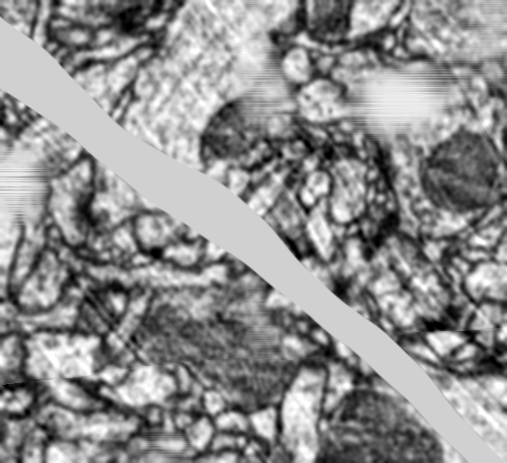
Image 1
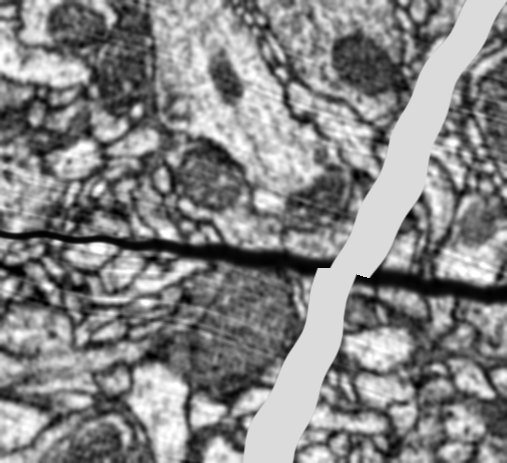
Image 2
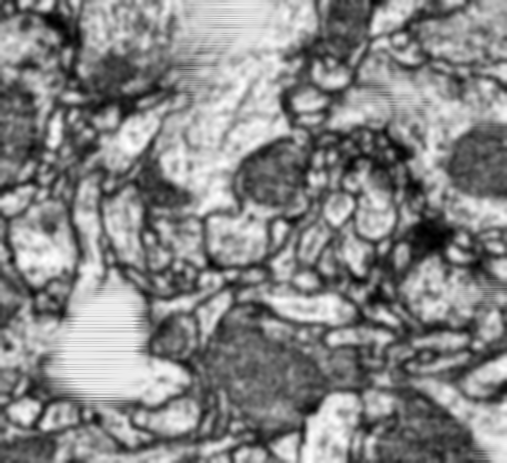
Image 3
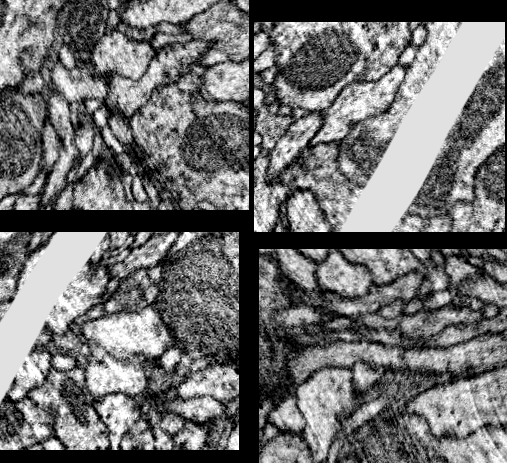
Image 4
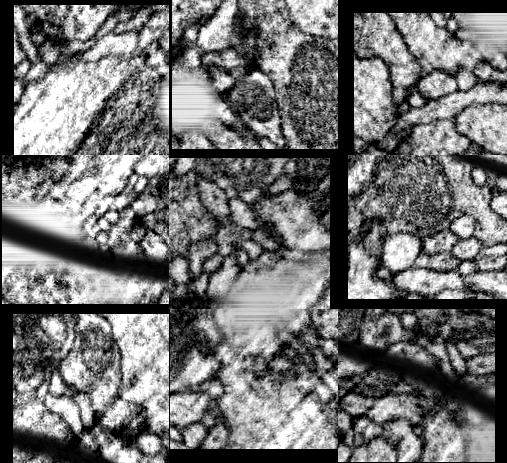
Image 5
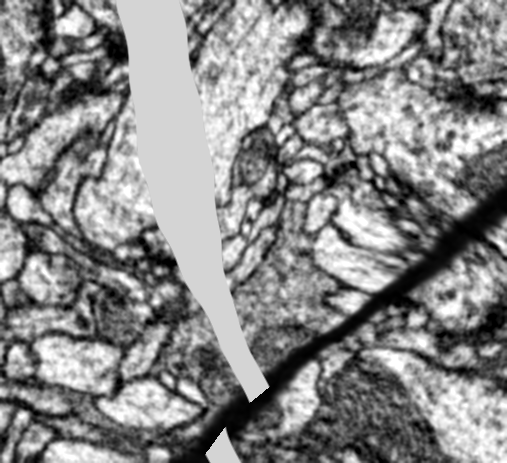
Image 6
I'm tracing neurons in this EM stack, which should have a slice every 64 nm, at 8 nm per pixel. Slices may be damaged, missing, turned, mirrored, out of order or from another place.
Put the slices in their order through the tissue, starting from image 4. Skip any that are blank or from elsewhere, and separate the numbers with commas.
4, 2, 3, 1, 6, 5

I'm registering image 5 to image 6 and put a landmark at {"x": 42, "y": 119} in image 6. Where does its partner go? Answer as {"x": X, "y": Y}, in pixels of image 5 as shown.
{"x": 248, "y": 128}

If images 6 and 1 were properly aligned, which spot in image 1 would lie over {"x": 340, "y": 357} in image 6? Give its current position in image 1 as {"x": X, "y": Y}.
{"x": 339, "y": 390}

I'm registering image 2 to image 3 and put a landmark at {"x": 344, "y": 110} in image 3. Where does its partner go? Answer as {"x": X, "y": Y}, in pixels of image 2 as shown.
{"x": 115, "y": 162}

